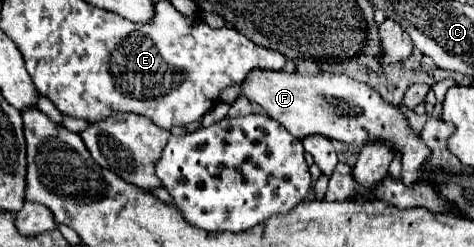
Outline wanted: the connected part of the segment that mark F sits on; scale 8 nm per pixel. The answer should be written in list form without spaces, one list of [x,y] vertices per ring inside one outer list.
[[[254,68],[240,82],[240,96],[258,104],[266,114],[280,122],[292,136],[302,138],[310,134],[322,134],[332,140],[362,146],[370,140],[386,140],[394,150],[402,150],[402,180],[410,186],[428,156],[428,148],[420,142],[418,134],[408,126],[400,110],[380,98],[376,90],[364,82],[352,80],[344,74],[314,74],[302,76],[298,72],[276,72]]]

